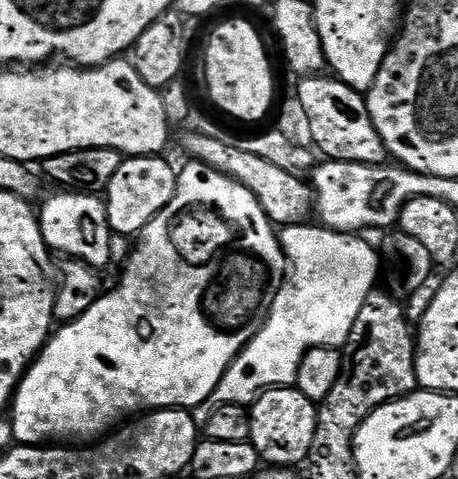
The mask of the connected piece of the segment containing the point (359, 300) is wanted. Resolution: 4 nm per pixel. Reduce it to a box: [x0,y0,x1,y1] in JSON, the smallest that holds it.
[193,224,381,428]

